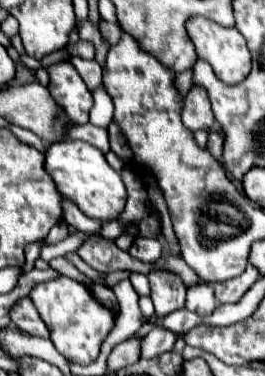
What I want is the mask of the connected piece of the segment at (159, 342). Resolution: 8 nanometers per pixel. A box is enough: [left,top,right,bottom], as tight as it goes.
[141,328,177,358]

